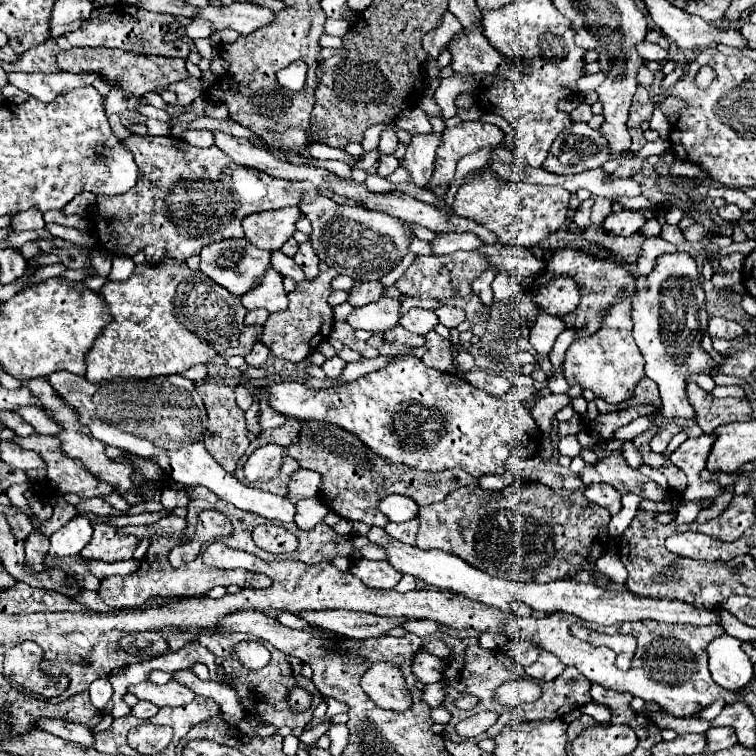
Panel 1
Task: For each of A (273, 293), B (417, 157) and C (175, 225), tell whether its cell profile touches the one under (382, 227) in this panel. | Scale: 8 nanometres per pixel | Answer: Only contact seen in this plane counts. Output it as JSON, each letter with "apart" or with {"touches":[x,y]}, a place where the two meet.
{"A":"apart","B":"apart","C":{"touches":[301,189]}}

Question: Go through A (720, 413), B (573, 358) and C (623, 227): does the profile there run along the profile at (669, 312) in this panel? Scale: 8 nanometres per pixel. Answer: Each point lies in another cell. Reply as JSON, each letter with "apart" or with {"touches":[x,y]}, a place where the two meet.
{"A":{"touches":[690,402]},"B":{"touches":[635,342]},"C":"apart"}

